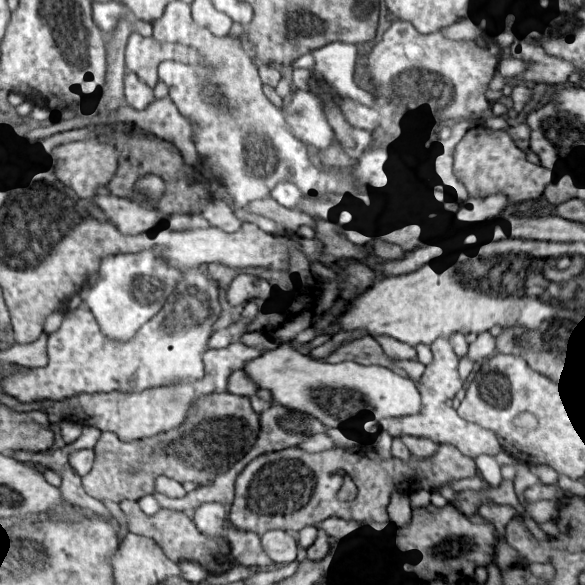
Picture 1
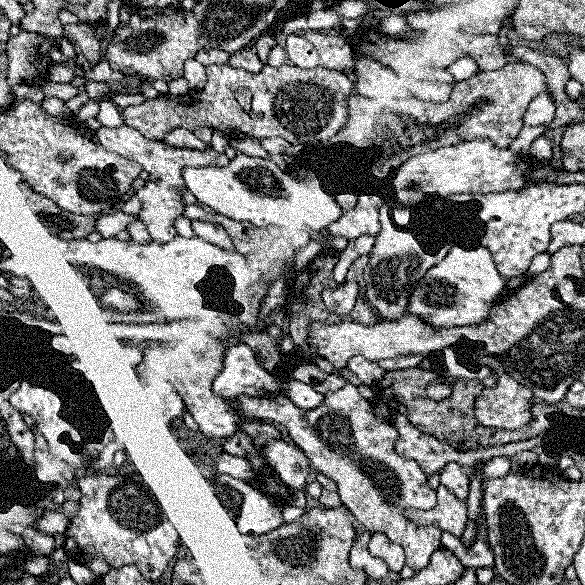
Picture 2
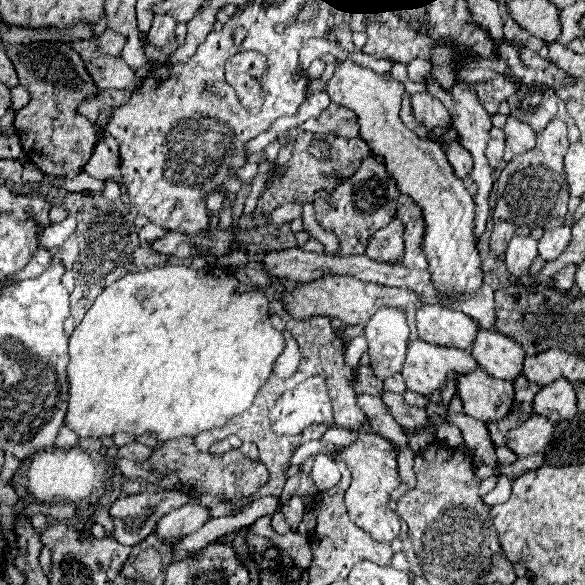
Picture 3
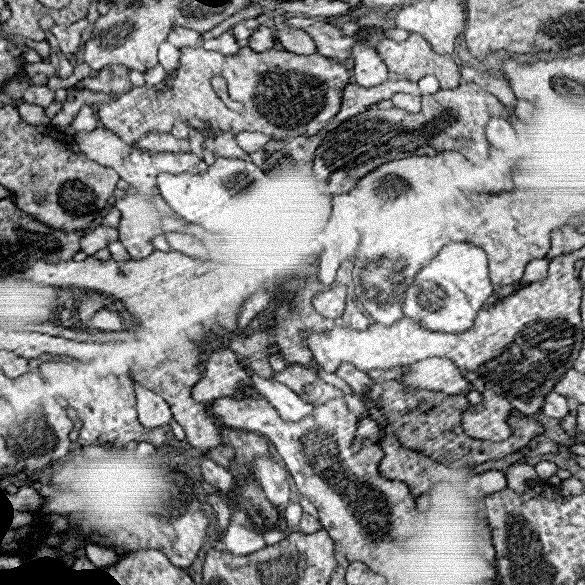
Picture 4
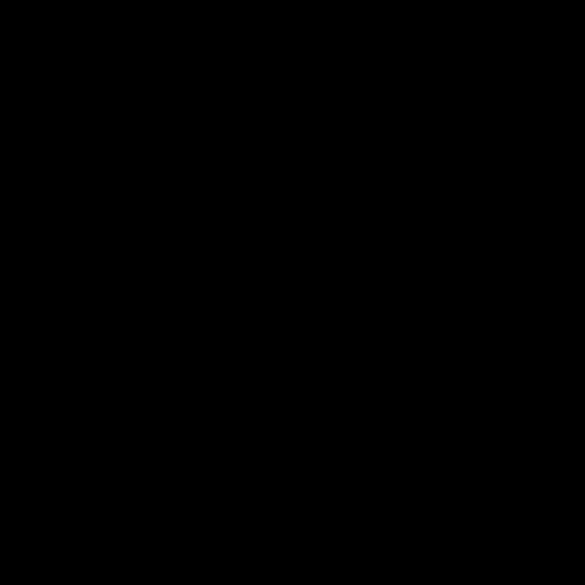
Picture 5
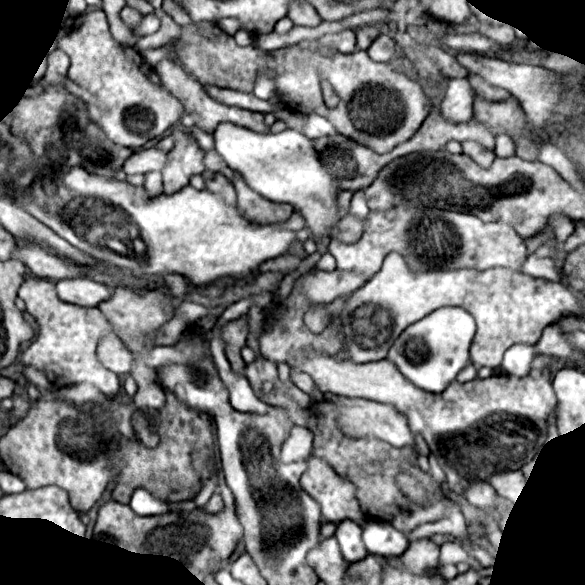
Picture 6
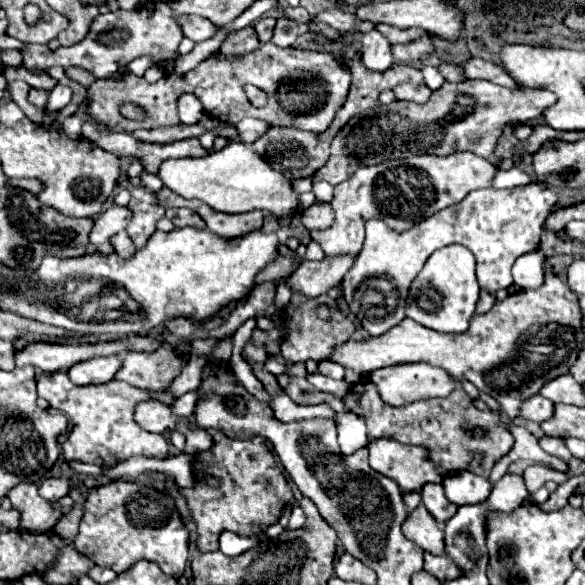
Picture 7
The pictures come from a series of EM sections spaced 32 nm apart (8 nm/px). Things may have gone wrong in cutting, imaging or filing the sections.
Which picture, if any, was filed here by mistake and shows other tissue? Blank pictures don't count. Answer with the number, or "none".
3

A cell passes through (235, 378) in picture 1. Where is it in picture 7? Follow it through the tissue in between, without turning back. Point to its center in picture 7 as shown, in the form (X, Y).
(320, 216)

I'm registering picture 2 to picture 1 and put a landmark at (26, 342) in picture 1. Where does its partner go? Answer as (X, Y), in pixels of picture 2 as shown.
(568, 247)

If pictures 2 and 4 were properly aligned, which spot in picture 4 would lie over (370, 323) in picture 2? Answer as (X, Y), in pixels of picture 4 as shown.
(363, 327)

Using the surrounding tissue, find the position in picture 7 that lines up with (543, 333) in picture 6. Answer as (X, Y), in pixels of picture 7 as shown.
(540, 238)

